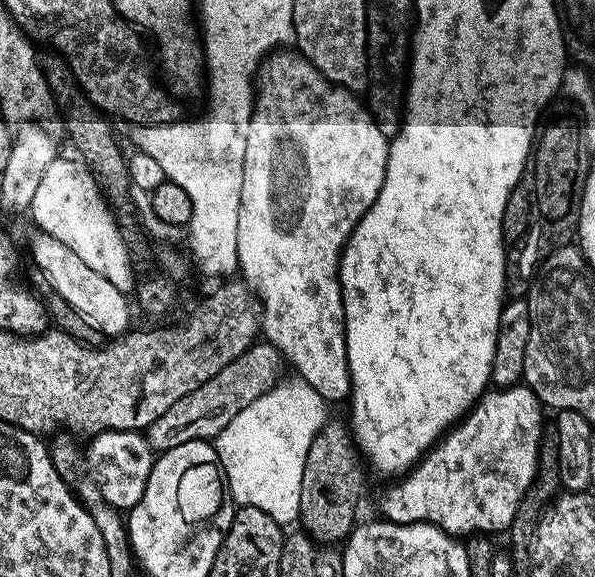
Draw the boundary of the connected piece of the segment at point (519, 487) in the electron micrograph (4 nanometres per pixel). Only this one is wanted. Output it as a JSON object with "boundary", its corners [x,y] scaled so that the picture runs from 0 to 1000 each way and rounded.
{"boundary":[[[884,666],[871,669],[847,669],[844,672],[825,672],[813,681],[812,688],[785,712],[782,723],[770,735],[758,740],[682,821],[676,823],[644,856],[644,891],[642,896],[652,905],[672,905],[687,908],[689,905],[719,905],[723,912],[734,912],[760,929],[790,929],[795,925],[830,927],[830,919],[850,920],[857,913],[862,894],[869,894],[872,870],[879,858],[896,839],[899,821],[906,815],[906,766],[913,761],[916,740],[913,740],[913,716],[916,705],[901,683]]]}

